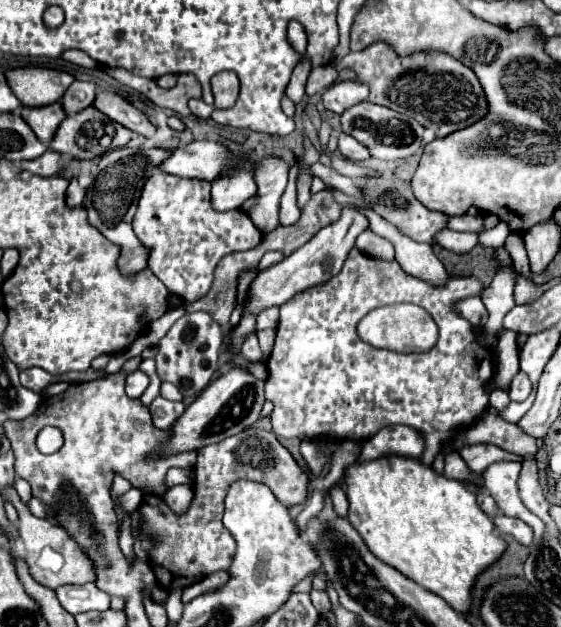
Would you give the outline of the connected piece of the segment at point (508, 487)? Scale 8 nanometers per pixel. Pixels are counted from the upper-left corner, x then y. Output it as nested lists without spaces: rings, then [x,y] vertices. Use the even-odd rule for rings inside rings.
[[[495,461],[483,471],[483,483],[489,495],[495,499],[499,511],[507,517],[517,517],[525,521],[533,529],[535,541],[541,541],[545,535],[545,523],[521,503],[517,495],[519,471],[521,463],[517,461]]]

